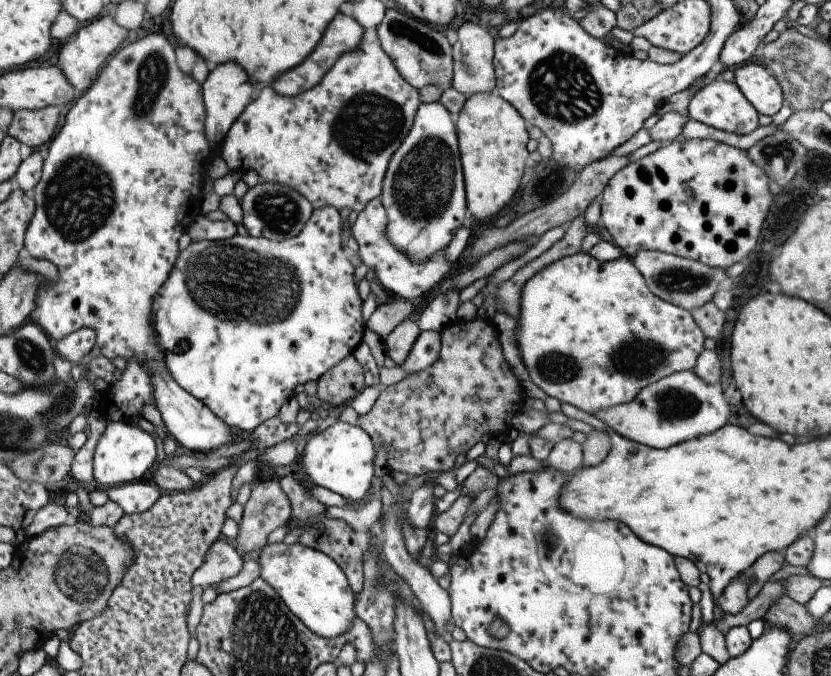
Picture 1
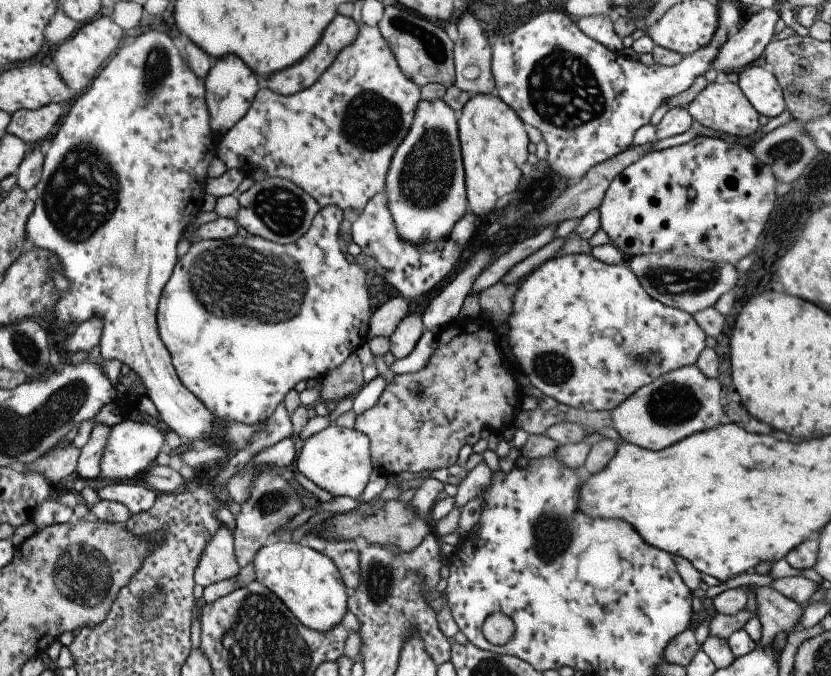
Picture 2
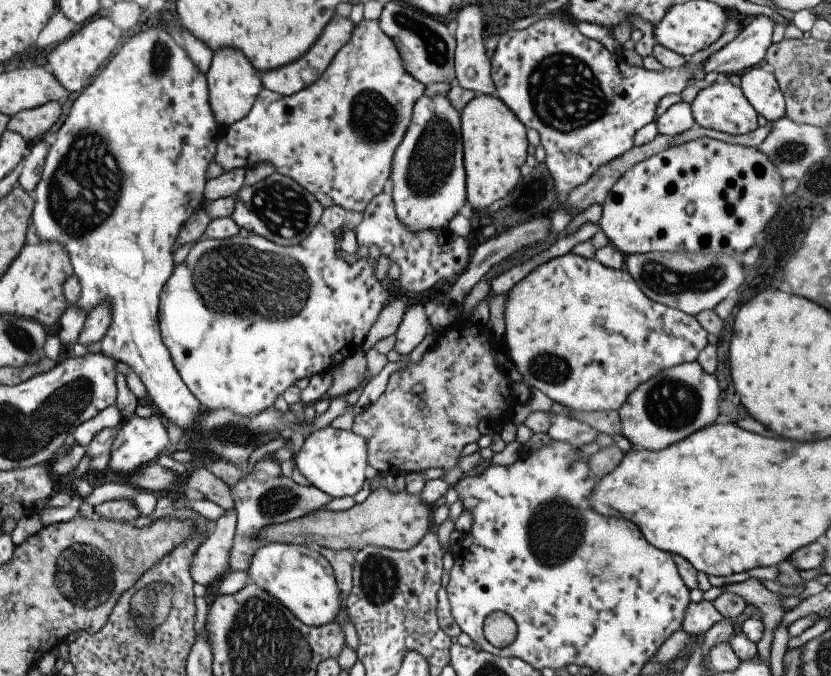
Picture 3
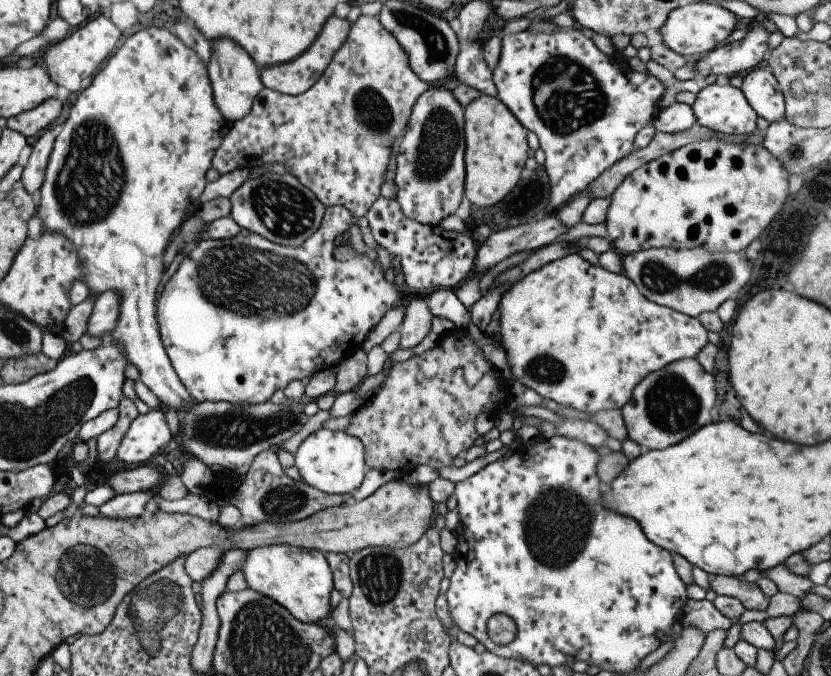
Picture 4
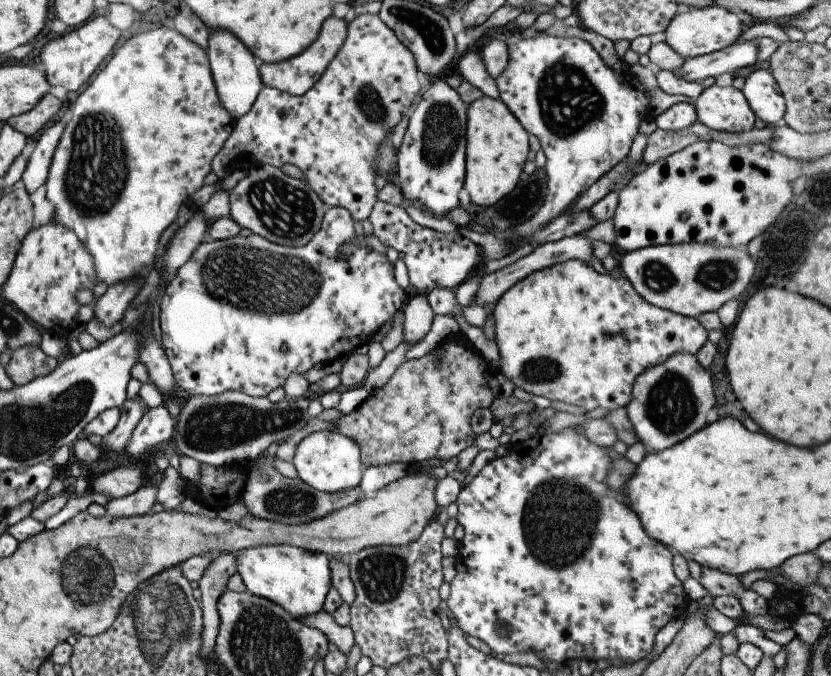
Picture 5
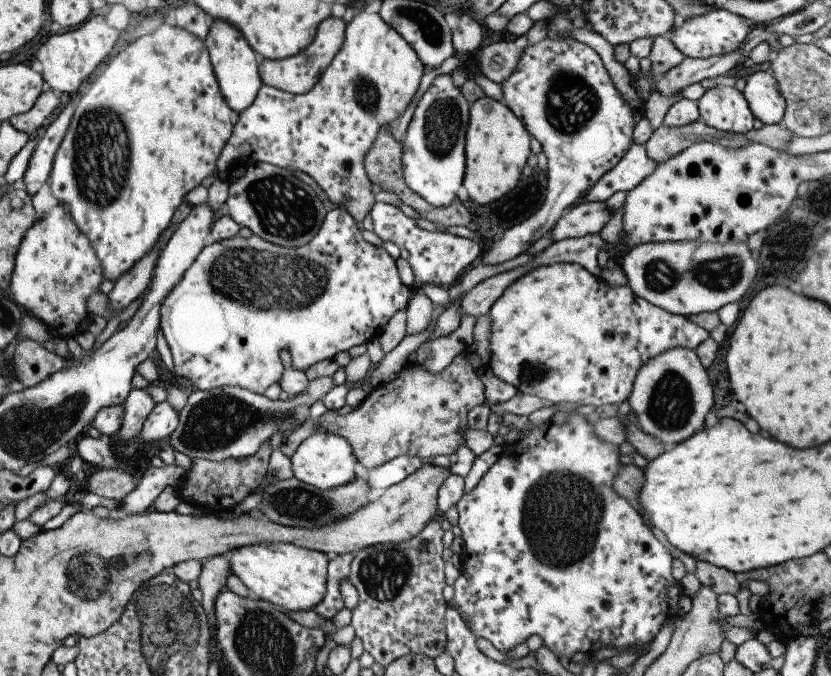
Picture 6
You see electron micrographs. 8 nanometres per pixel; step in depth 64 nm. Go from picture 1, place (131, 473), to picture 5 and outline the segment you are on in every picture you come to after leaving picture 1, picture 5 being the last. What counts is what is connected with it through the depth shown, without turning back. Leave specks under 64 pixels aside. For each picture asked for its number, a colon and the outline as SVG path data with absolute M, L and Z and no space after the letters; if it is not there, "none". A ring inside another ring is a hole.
2: M119 422L117 426L109 426L111 432L109 432L109 438L107 438L107 444L105 444L105 452L103 452L103 460L101 460L101 478L107 478L107 480L129 480L129 478L139 478L149 466L151 462L157 458L157 454L161 450L165 450L165 440L163 440L163 434L147 424L147 422Z
3: M153 412L149 418L133 416L123 422L113 440L109 468L115 472L133 474L149 462L155 462L159 452L165 452L167 448L167 428L157 412Z
4: M155 408L143 416L133 418L125 436L119 440L115 450L115 460L123 462L127 468L131 464L143 464L157 458L159 450L169 444L171 434L165 422L165 410Z
5: M161 404L157 408L147 410L139 422L135 424L127 444L125 444L125 454L133 460L145 456L153 446L161 442L171 442L173 440L173 430L175 430L175 420L169 416L167 406Z

